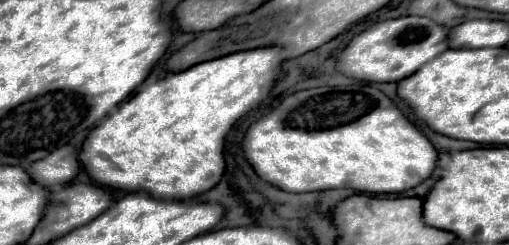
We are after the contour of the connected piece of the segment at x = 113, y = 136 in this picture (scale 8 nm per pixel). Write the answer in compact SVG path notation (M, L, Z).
M276 47L238 51L198 63L188 71L170 73L120 103L114 113L86 137L80 155L84 169L88 159L88 173L96 183L124 191L146 191L156 199L188 199L200 195L212 189L224 173L224 139L228 131L238 119L256 109L284 77L288 77L288 71Z

